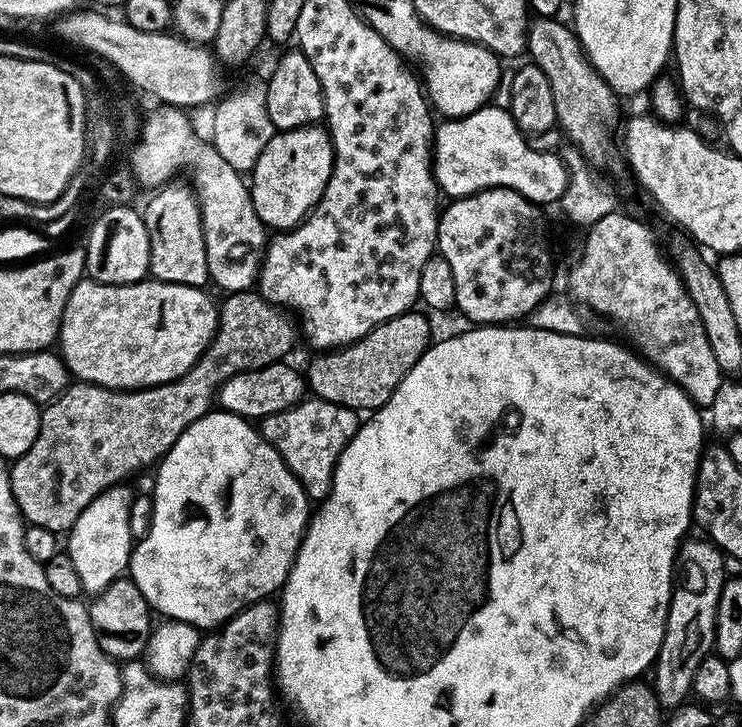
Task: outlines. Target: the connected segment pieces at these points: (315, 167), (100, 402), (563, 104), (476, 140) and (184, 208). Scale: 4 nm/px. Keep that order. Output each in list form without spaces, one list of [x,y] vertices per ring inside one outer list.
[[[308,124],[304,128],[291,128],[288,132],[277,131],[270,138],[250,171],[254,210],[265,229],[294,228],[311,212],[326,190],[333,159],[332,137],[327,127]]]
[[[256,290],[234,292],[223,298],[224,304],[222,300],[218,308],[216,337],[204,351],[204,357],[186,375],[153,388],[135,390],[72,382],[58,399],[43,405],[38,438],[34,438],[34,446],[30,446],[26,454],[10,464],[14,498],[20,507],[21,516],[29,525],[42,526],[57,534],[67,533],[74,522],[78,522],[78,514],[82,514],[82,510],[86,510],[86,506],[90,506],[90,502],[94,502],[98,494],[115,484],[125,483],[129,479],[127,476],[132,476],[143,468],[151,469],[165,452],[171,450],[174,442],[178,442],[180,435],[195,420],[213,411],[221,386],[234,378],[234,374],[278,364],[287,357],[284,355],[295,346],[296,336],[298,340],[298,328],[285,309],[271,304]]]
[[[536,16],[528,26],[526,52],[531,63],[536,64],[542,74],[548,76],[554,94],[559,131],[568,135],[571,147],[580,152],[593,169],[612,168],[622,160],[617,137],[616,140],[612,137],[616,123],[617,128],[621,123],[621,101],[611,86],[594,70],[575,31],[565,21],[564,24],[560,18]]]
[[[487,104],[469,121],[462,138],[437,137],[433,149],[433,172],[439,191],[460,199],[488,188],[508,188],[533,204],[557,203],[565,194],[568,168],[561,155],[529,148],[525,133],[505,107]]]
[[[169,182],[153,191],[148,205],[142,208],[144,225],[150,238],[151,275],[158,280],[204,288],[209,283],[206,242],[202,230],[200,204],[187,183]]]

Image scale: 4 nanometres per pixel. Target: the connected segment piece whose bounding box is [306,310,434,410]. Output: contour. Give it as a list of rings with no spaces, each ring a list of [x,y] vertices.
[[[419,311],[404,312],[390,318],[353,344],[316,354],[306,371],[306,384],[311,395],[317,400],[329,400],[357,410],[375,410],[383,406],[402,378],[406,378],[414,362],[418,362],[433,343],[432,324],[423,316],[425,313]]]

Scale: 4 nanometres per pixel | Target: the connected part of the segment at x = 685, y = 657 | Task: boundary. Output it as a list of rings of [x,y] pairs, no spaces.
[[[685,539],[680,545],[678,575],[674,580],[675,587],[668,607],[662,646],[654,665],[654,673],[656,672],[654,691],[660,699],[661,709],[664,710],[679,709],[687,701],[684,699],[692,692],[694,674],[698,674],[698,666],[702,666],[702,662],[713,651],[716,642],[716,611],[726,579],[724,573],[726,556],[711,540],[692,539]]]

